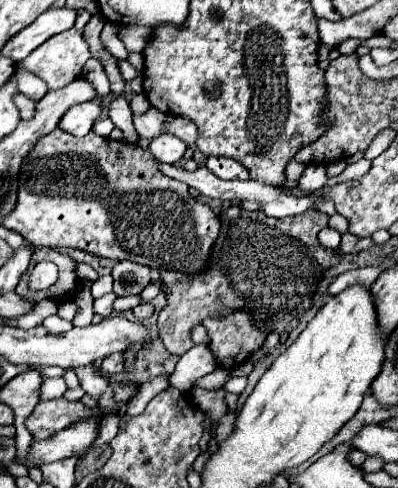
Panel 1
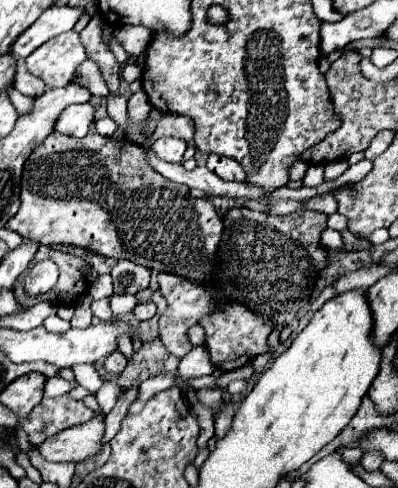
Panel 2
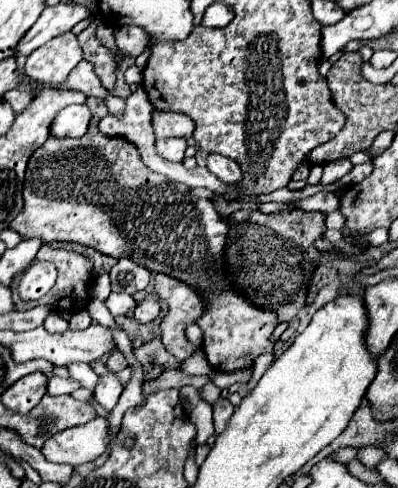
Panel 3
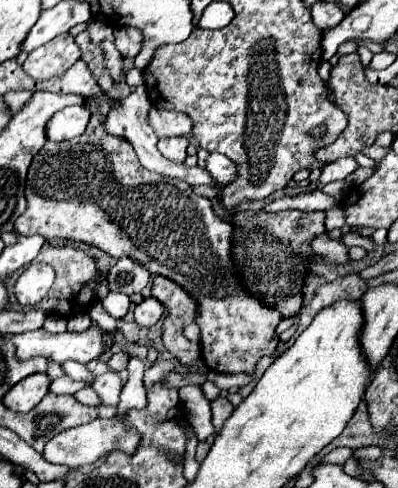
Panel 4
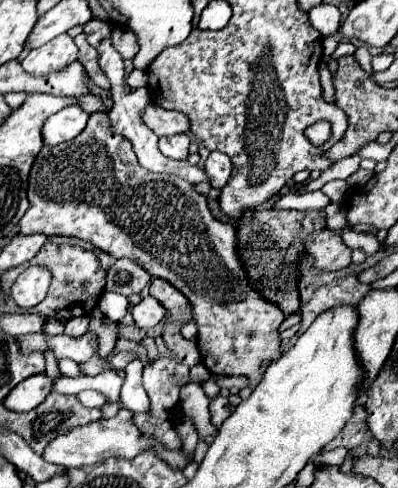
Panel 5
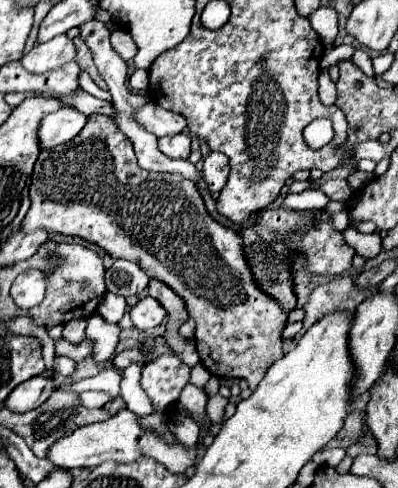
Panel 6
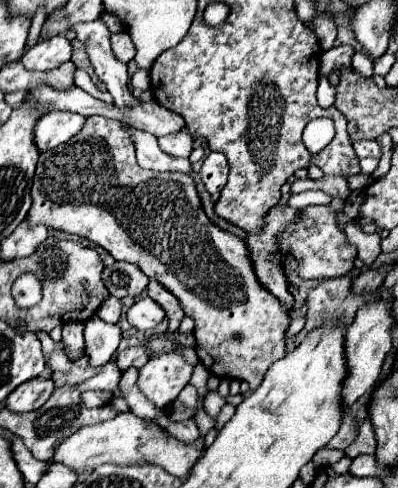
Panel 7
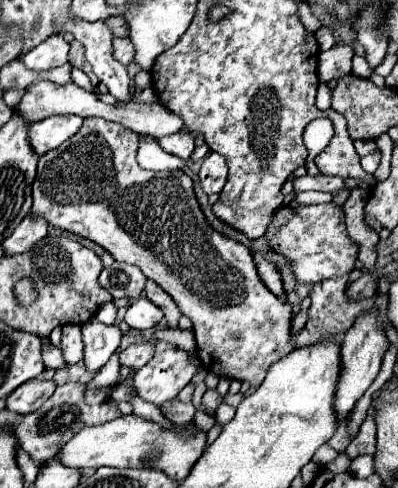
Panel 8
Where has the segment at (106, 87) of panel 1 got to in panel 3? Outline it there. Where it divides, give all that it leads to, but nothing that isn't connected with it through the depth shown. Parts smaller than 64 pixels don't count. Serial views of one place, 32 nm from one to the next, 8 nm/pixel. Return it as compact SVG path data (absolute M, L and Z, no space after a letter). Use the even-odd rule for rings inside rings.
M82 60L72 70L72 76L68 76L68 84L64 84L62 88L80 88L82 92L88 92L88 96L96 96L96 98L108 96L108 90L102 86L100 78L94 72L94 66L88 60Z

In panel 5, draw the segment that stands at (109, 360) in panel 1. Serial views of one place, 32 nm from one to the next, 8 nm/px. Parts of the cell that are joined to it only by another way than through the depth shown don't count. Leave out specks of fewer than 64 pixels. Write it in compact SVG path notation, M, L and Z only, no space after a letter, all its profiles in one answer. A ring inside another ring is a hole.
M118 352L118 354L114 354L112 356L112 360L110 360L110 366L114 368L114 370L124 370L126 368L126 364L130 362L130 360L134 360L136 356L134 354L130 354L130 352Z

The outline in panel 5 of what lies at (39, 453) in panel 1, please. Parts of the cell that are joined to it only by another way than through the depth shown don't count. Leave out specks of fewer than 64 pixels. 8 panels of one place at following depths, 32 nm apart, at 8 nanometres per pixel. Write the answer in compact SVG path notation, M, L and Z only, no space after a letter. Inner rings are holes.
M120 410L114 418L110 420L96 420L92 424L84 424L78 428L72 428L70 432L64 432L60 436L56 436L44 450L44 460L52 462L52 464L60 464L66 468L82 468L88 464L96 464L106 460L108 456L122 456L122 458L134 458L138 452L142 452L144 448L152 448L156 450L156 454L166 460L172 462L174 468L184 468L186 466L186 454L184 452L172 452L166 450L164 446L156 444L154 440L146 440L138 428L132 424L130 420L132 412L128 410Z

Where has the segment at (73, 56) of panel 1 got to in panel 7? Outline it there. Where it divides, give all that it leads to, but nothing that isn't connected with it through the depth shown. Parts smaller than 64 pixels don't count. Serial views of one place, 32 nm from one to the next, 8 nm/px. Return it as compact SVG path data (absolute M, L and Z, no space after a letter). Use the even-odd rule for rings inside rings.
M60 34L52 36L52 40L44 40L32 46L22 56L20 62L30 71L44 72L62 66L70 58L72 58L72 44L64 34Z

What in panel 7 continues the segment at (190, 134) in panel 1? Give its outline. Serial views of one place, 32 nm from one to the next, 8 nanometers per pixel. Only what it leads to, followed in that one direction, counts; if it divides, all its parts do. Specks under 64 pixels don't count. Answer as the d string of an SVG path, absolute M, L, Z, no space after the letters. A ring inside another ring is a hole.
M146 102L132 108L132 112L128 112L128 120L132 120L136 128L144 128L144 132L154 134L156 138L176 134L186 126L182 116L174 114L172 110L160 108L160 104L156 102Z

